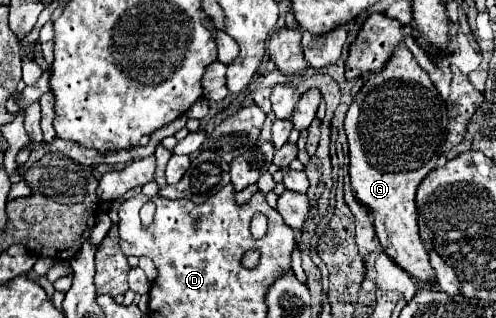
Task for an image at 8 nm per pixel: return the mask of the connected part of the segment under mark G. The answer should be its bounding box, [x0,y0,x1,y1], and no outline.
[345,45,449,287]

